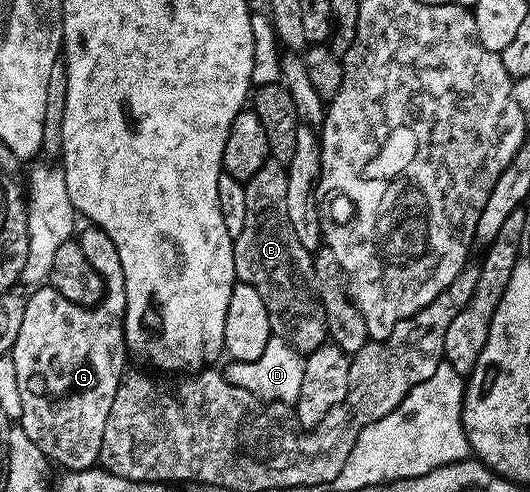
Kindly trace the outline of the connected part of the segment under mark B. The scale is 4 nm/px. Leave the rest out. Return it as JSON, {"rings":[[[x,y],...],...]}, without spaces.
{"rings":[[[273,158],[266,161],[252,178],[245,181],[246,213],[244,214],[244,230],[234,237],[234,274],[241,283],[252,286],[264,298],[264,306],[268,310],[268,322],[273,335],[288,342],[297,352],[309,354],[324,343],[328,335],[325,320],[325,308],[314,277],[314,257],[296,238],[296,230],[292,230],[292,222],[288,218],[288,174],[286,165]]]}

